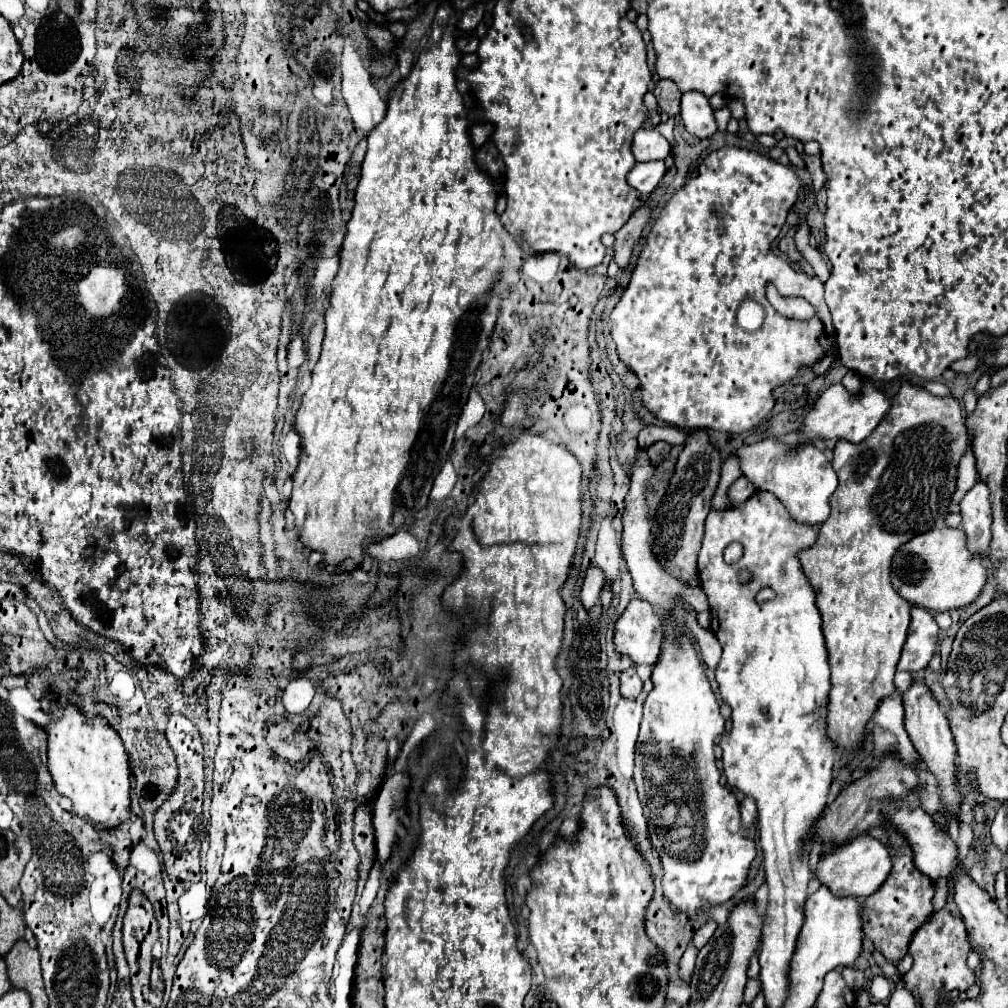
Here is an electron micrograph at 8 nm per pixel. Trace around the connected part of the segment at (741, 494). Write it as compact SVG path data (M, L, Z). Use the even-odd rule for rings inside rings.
M741 476L741 478L735 480L735 482L731 484L731 488L729 488L729 500L731 500L731 506L735 506L737 502L739 502L739 504L745 502L753 492L755 492L753 484L751 484L745 476Z

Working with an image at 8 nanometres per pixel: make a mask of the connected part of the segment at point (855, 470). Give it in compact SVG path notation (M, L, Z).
M905 384L899 394L893 398L893 406L889 410L889 414L885 416L885 420L881 420L881 424L877 426L877 430L865 438L865 446L863 444L852 444L847 440L839 440L835 446L835 458L833 458L833 470L839 476L839 490L831 496L831 516L821 524L819 530L819 538L817 542L799 552L799 560L803 566L805 576L809 578L811 586L815 588L817 594L817 608L821 612L823 618L823 636L825 636L825 644L827 644L827 652L829 652L829 664L831 664L831 694L829 694L829 714L827 714L827 734L833 742L841 744L847 748L853 748L861 742L863 734L865 734L865 724L869 722L869 718L873 716L877 702L885 696L895 694L895 686L893 686L893 674L895 674L895 666L899 662L901 656L901 648L905 644L905 636L907 636L907 628L911 622L911 608L913 604L907 602L905 598L901 598L893 586L891 586L891 558L895 556L895 550L899 550L899 546L903 546L903 542L909 542L911 538L915 538L917 534L923 534L927 530L931 530L937 520L945 518L949 514L949 504L951 504L951 496L957 488L957 464L963 458L963 454L969 448L969 436L967 436L967 428L965 428L965 418L961 412L961 406L955 398L937 398L933 394L929 394L923 388L917 386L909 386Z

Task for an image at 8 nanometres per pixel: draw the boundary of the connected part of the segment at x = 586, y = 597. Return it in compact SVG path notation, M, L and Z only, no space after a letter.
M589 568L585 572L585 580L583 580L583 588L581 588L581 602L583 602L585 610L591 610L597 604L599 594L603 592L605 580L607 578L599 568Z

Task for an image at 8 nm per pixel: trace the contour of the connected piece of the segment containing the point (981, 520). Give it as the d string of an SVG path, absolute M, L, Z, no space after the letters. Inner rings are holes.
M977 480L975 486L959 502L963 524L961 530L967 536L967 546L971 552L985 554L991 540L991 490L983 480Z

